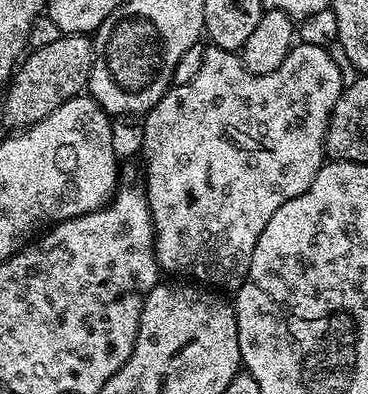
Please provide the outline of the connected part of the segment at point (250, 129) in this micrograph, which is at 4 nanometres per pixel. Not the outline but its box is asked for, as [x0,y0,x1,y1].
[142,41,343,292]

